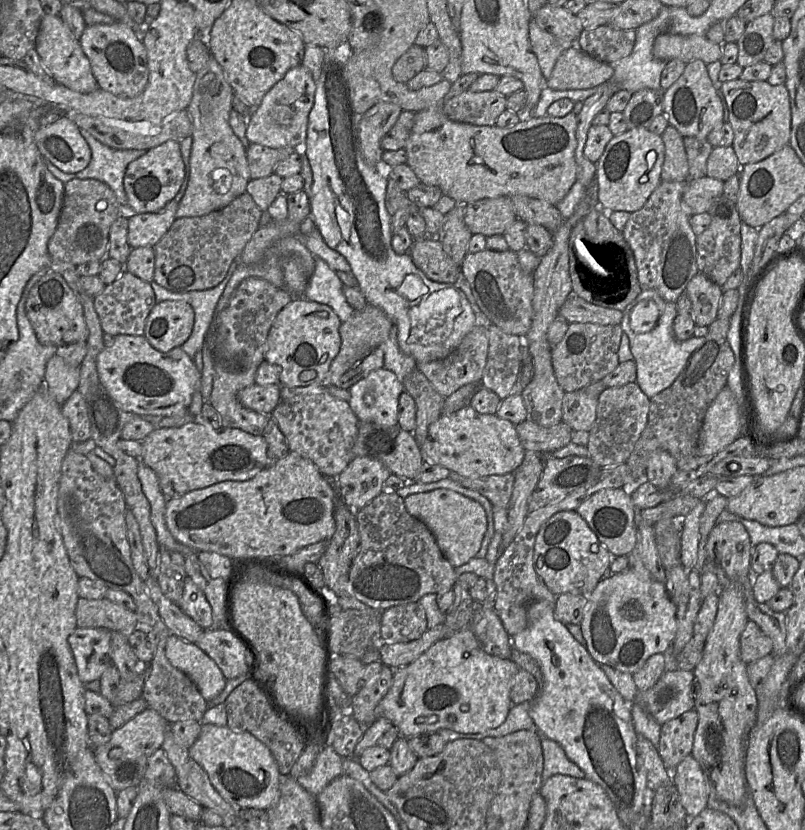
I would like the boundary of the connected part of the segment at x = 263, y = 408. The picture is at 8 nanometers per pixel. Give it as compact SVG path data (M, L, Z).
M254 383L238 393L238 400L247 409L271 415L279 401L280 389L280 384Z

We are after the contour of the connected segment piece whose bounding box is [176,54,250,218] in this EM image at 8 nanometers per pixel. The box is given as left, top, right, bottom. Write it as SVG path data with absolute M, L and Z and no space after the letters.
M211 54L205 67L196 73L192 98L187 107L192 137L190 176L178 204L176 218L204 216L227 206L246 192L250 180L247 150L229 125L233 94L221 66Z

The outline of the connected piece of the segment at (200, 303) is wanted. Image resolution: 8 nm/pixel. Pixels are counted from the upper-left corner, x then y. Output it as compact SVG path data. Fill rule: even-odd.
M238 261L233 262L224 280L216 287L207 290L174 293L160 286L154 280L150 282L157 302L165 300L179 300L188 303L193 308L193 329L190 337L181 346L185 353L192 359L195 354L202 349L205 343L207 332L215 317L215 310L218 301L233 275L237 264Z

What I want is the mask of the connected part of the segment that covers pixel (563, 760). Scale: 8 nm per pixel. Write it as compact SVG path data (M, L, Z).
M542 737L541 746L543 752L543 782L555 774L568 775L575 778L585 778L583 770L572 762L564 749L556 741Z

